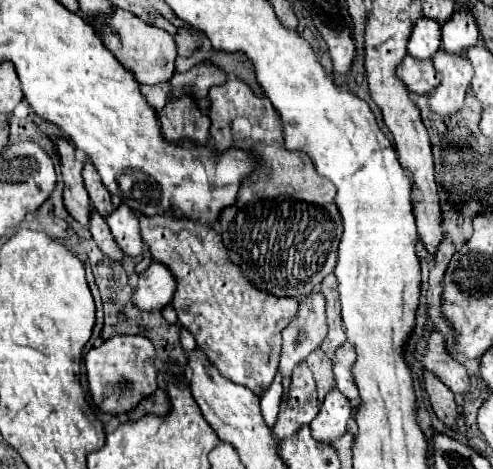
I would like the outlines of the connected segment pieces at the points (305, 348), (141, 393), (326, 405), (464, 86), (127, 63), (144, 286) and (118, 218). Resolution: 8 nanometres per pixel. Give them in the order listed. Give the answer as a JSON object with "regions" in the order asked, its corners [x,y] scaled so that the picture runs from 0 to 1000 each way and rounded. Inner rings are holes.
{"regions":[[[[649,625],[625,629],[617,646],[609,646],[604,676],[572,706],[572,761],[568,761],[568,795],[572,804],[588,804],[596,783],[609,778],[625,753],[661,719],[661,672],[657,672],[657,633]]],[[[231,714],[227,723],[211,727],[203,740],[187,740],[170,770],[174,770],[174,804],[178,829],[187,842],[187,859],[207,881],[223,885],[252,885],[268,876],[288,851],[304,846],[316,821],[316,744],[312,736],[284,714]]],[[[686,829],[669,834],[653,859],[649,881],[629,902],[633,932],[653,945],[673,945],[677,936],[690,936],[702,923],[710,889],[714,889],[710,855]]],[[[888,109],[880,117],[880,147],[897,160],[897,177],[872,203],[872,232],[897,249],[917,249],[941,224],[941,207],[961,168],[961,147],[937,117],[909,117]]],[[[235,19],[211,49],[207,75],[211,75],[211,92],[219,96],[219,104],[231,109],[239,130],[272,156],[272,164],[284,181],[316,181],[316,177],[341,173],[353,160],[357,96],[341,66],[300,53],[260,23]]],[[[312,557],[292,582],[284,582],[280,608],[268,625],[268,646],[296,667],[329,663],[349,642],[353,616],[353,586],[329,561]]],[[[243,437],[239,446],[231,446],[219,463],[215,475],[239,518],[239,527],[264,544],[288,544],[296,539],[296,522],[288,527],[288,505],[284,505],[284,488],[280,488],[280,463],[268,454],[268,446],[260,437]]]]}

